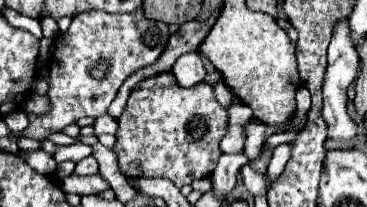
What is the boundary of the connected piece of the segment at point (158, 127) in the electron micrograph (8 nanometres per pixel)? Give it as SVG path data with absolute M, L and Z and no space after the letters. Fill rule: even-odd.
M167 72L143 80L131 92L127 108L119 118L113 152L117 154L119 170L127 178L169 178L181 188L197 178L207 178L215 170L215 162L221 154L219 142L227 130L227 110L215 102L207 82L183 88L177 84L175 74Z

